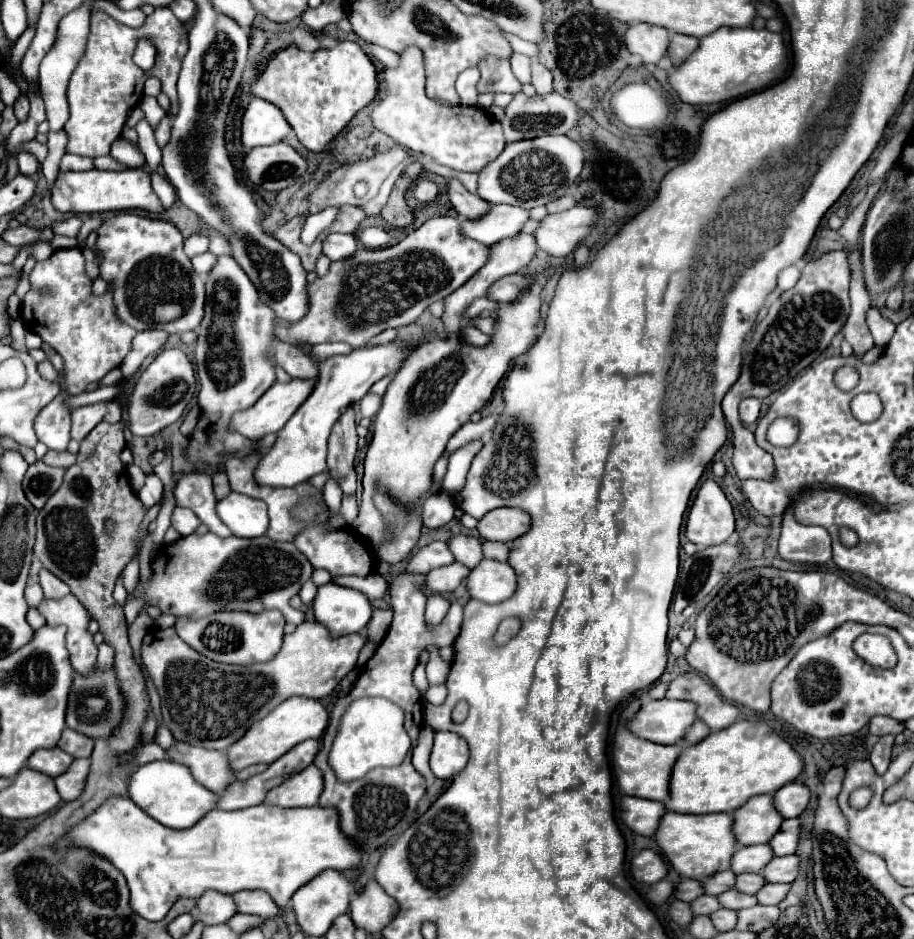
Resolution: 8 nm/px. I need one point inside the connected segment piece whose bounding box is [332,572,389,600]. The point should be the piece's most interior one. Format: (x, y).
(376, 586)

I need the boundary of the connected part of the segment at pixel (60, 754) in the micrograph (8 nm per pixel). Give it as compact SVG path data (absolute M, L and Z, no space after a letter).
M44 748L44 750L38 750L30 756L28 760L28 766L32 770L38 770L42 774L48 774L48 776L60 776L62 772L68 770L70 762L74 758L70 754L66 754L64 750L60 748Z

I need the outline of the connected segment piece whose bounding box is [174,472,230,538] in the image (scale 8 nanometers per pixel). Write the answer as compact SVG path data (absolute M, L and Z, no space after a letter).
M204 472L184 474L174 488L174 498L178 506L190 508L200 518L200 522L210 528L210 532L222 538L230 536L230 530L226 528L226 524L222 524L222 520L218 520L216 514L216 500L212 492L210 474Z

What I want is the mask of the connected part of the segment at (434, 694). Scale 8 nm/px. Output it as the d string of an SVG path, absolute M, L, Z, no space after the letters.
M430 684L424 698L430 704L442 704L442 700L446 700L446 686L444 684Z

